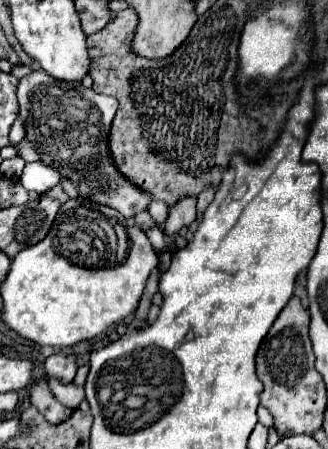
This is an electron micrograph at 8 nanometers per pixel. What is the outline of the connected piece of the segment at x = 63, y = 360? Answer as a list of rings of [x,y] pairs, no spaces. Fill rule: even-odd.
[[[57,353],[45,359],[43,371],[47,377],[55,377],[61,383],[71,383],[77,373],[77,361],[65,353]]]

